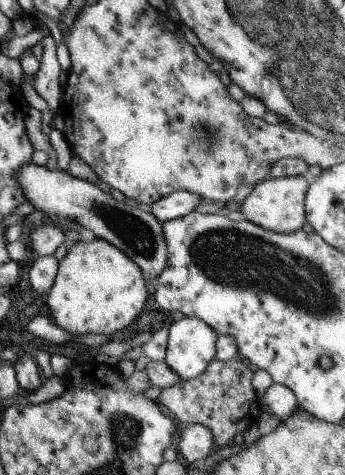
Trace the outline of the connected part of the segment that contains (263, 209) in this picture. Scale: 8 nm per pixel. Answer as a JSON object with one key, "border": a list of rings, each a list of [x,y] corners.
{"border":[[[308,175],[265,179],[257,183],[255,189],[238,207],[246,220],[270,232],[293,233],[300,231],[306,222],[305,200],[311,178]]]}

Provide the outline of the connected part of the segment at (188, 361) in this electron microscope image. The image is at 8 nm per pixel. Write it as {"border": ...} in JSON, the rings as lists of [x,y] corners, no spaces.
{"border":[[[184,317],[169,328],[165,363],[182,381],[200,376],[217,355],[218,334],[204,320]]]}

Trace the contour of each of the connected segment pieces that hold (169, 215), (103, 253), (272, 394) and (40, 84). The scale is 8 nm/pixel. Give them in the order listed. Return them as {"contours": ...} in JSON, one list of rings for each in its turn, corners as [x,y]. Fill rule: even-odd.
{"contours":[[[[178,190],[171,192],[170,196],[163,196],[160,200],[153,202],[152,214],[162,223],[175,218],[182,218],[190,212],[194,212],[201,203],[201,199],[196,192],[190,190]]],[[[97,237],[92,242],[80,240],[69,245],[66,256],[60,261],[57,280],[44,297],[51,319],[74,336],[106,334],[112,337],[112,334],[122,332],[140,316],[140,312],[144,310],[144,300],[146,300],[146,286],[140,266],[134,260],[130,260],[130,256],[126,256],[122,250],[118,250],[114,244]]],[[[272,383],[272,386],[266,390],[266,394],[261,398],[261,414],[275,416],[281,421],[286,420],[292,414],[296,413],[300,407],[297,404],[297,398],[284,384]]],[[[49,34],[42,38],[40,44],[45,46],[38,72],[30,79],[32,89],[35,90],[54,111],[58,112],[64,94],[65,86],[60,83],[60,64],[56,58],[56,43]]]]}

